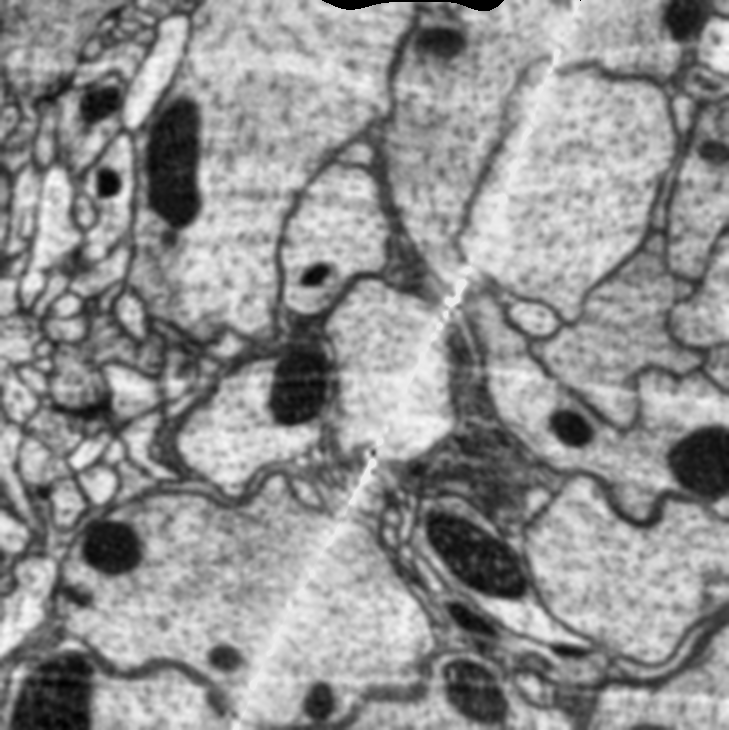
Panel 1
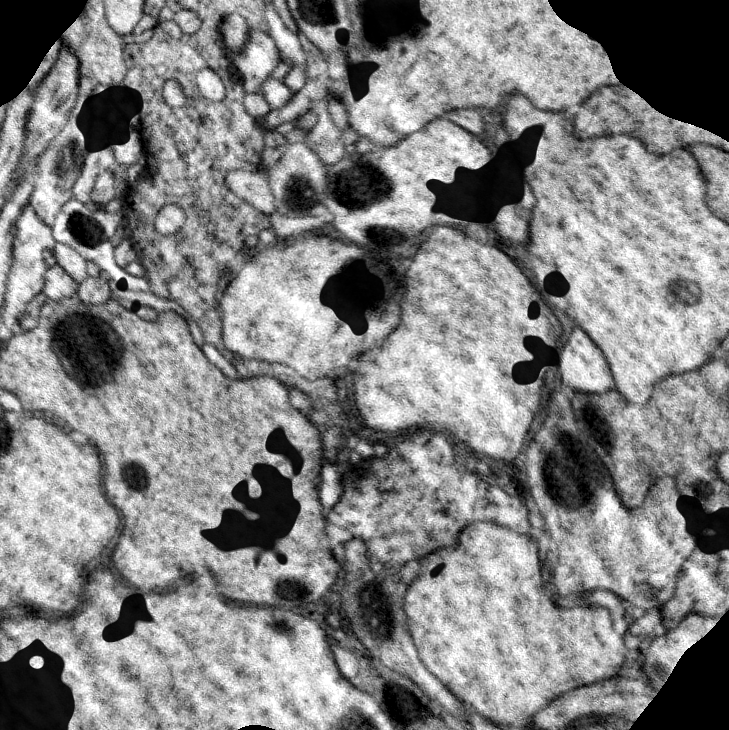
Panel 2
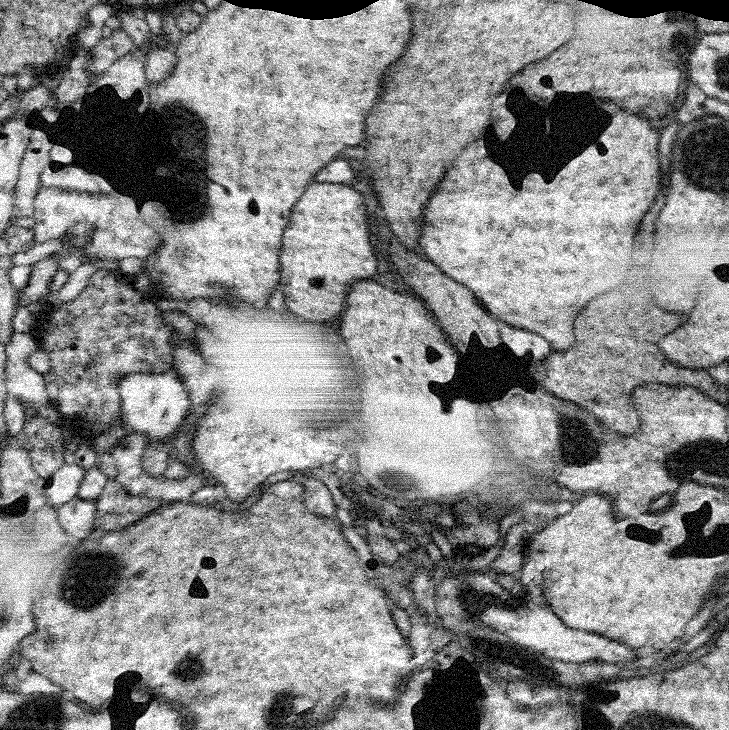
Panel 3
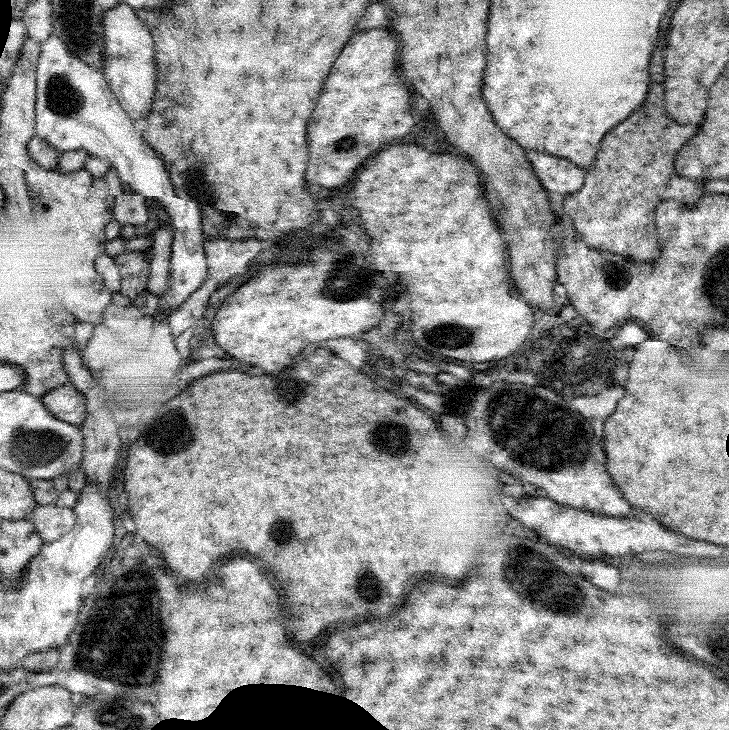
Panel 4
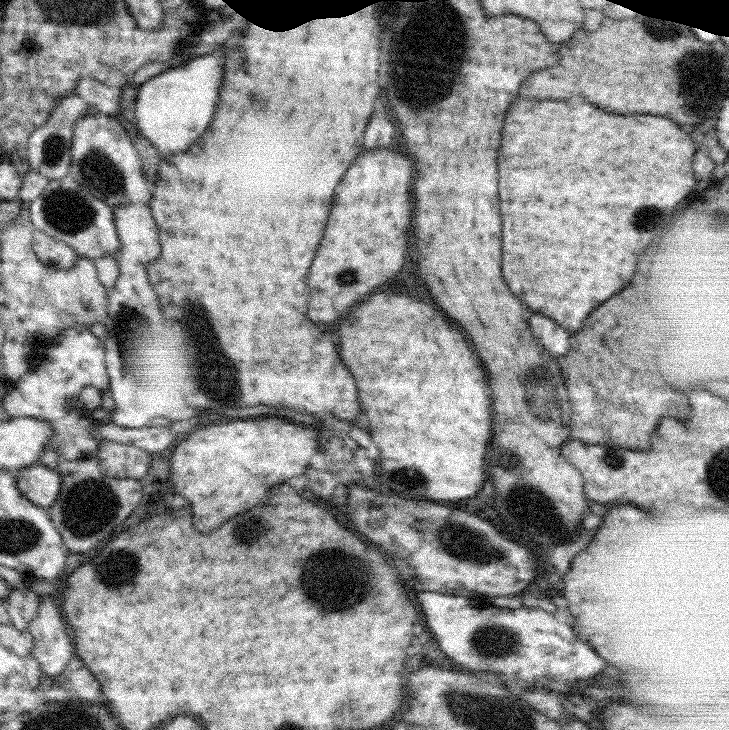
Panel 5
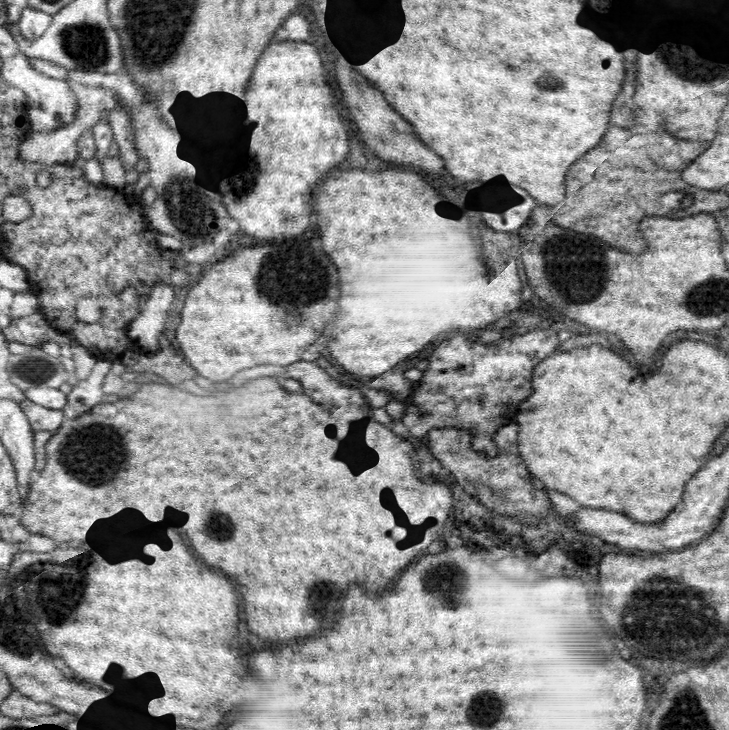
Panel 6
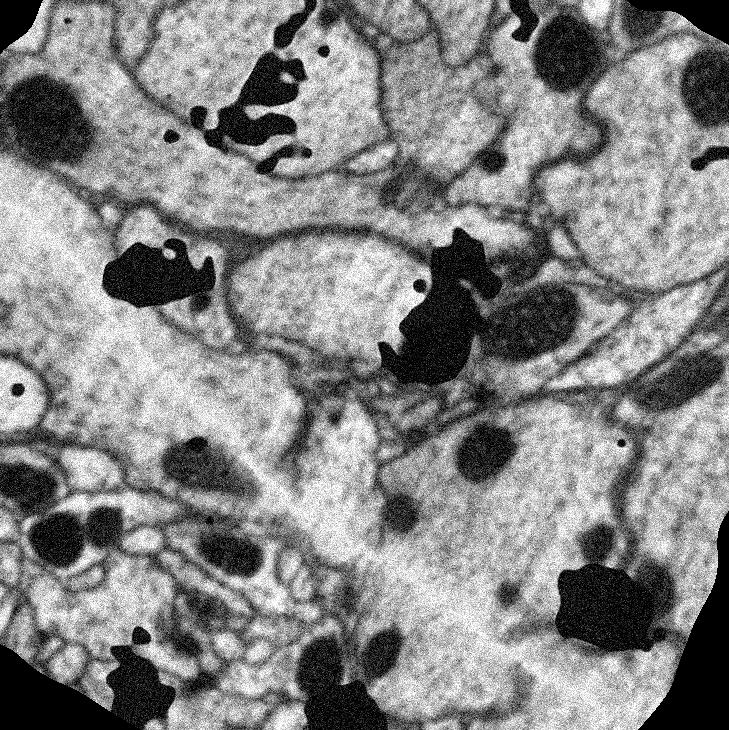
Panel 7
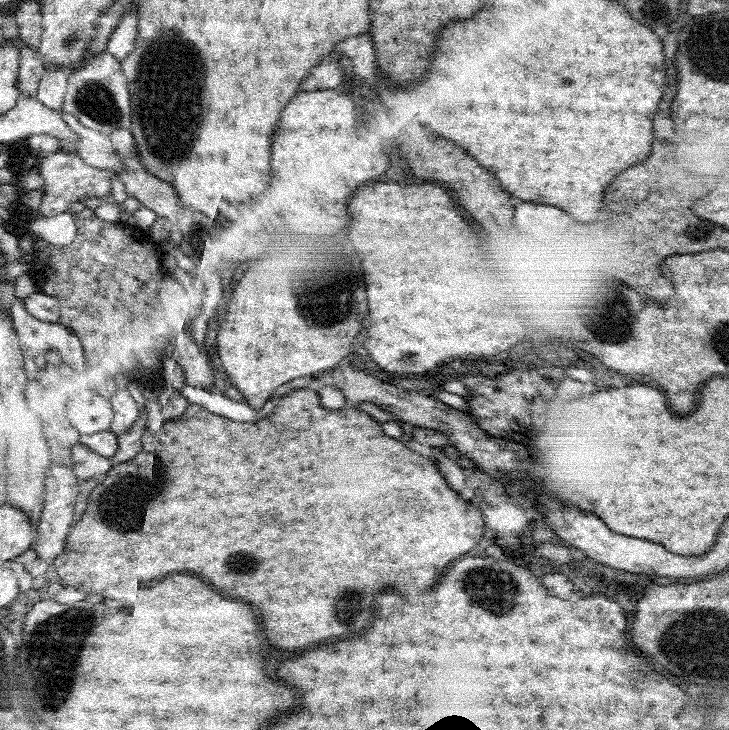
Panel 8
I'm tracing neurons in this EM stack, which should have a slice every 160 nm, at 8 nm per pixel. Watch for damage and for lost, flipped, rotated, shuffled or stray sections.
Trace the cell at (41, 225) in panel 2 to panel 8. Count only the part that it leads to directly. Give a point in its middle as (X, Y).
(61, 489)

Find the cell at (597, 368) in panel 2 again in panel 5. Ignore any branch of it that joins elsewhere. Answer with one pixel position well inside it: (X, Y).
(550, 334)

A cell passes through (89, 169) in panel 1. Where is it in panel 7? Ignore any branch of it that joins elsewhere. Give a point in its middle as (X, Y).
(89, 469)

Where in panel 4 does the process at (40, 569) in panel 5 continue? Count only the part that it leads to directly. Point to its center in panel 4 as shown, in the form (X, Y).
(8, 428)

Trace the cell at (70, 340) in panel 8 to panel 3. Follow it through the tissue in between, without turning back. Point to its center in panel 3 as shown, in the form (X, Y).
(23, 383)

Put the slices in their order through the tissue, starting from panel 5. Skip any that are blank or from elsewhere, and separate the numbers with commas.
5, 7, 4, 1, 3, 8, 6, 2

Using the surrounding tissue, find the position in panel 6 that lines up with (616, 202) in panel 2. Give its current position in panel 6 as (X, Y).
(434, 24)

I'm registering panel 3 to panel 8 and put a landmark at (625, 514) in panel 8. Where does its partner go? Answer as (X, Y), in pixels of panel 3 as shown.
(584, 602)

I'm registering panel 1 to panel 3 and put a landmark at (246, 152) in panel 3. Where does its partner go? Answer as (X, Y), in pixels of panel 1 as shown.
(248, 121)

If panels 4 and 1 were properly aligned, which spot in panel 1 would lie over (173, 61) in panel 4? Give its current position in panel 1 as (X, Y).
(159, 198)

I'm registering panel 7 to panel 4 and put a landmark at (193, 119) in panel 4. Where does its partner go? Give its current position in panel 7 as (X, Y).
(131, 431)

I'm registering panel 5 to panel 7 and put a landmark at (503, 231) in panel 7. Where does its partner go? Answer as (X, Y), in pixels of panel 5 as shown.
(555, 490)

